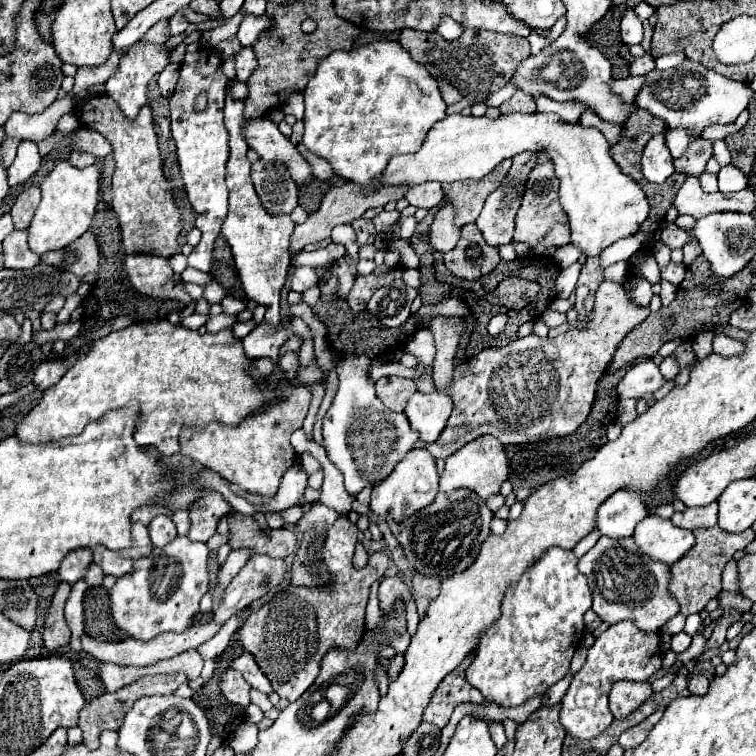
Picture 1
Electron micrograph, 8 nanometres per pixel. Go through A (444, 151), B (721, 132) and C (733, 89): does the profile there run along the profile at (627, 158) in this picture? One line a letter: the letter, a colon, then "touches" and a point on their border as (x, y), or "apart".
A: touches (619, 165)
B: apart
C: touches (655, 116)

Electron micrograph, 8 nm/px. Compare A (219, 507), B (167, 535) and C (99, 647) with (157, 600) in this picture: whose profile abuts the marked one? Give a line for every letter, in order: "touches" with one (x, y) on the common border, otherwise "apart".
A: touches (194, 540)
B: touches (166, 544)
C: touches (161, 634)

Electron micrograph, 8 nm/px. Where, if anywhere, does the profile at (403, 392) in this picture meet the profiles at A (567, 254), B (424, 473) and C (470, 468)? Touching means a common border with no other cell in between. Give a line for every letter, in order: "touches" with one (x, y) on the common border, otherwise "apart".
A: apart
B: apart
C: apart

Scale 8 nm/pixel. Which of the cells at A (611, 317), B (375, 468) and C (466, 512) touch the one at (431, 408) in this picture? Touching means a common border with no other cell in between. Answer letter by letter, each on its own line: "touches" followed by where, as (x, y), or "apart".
A: touches (447, 419)
B: touches (410, 425)
C: apart

